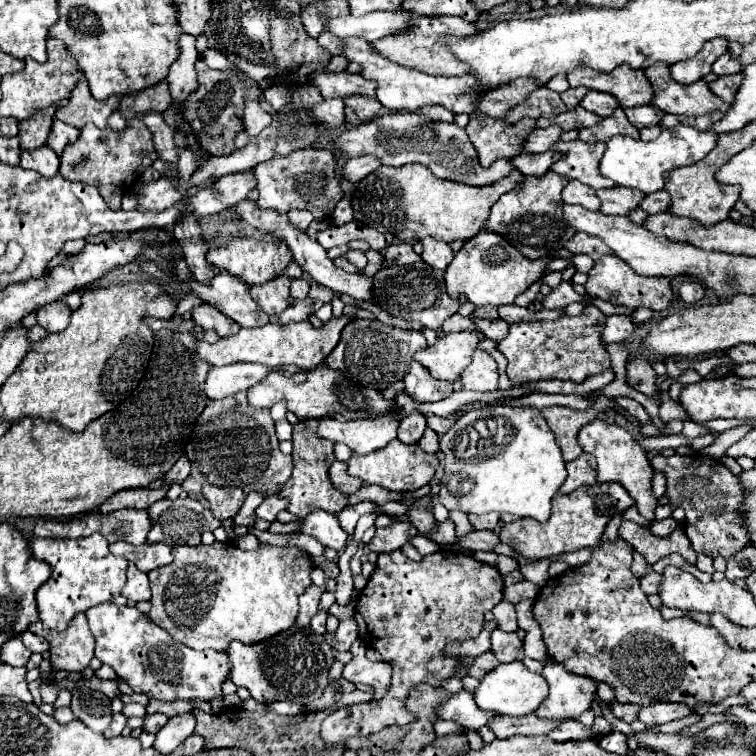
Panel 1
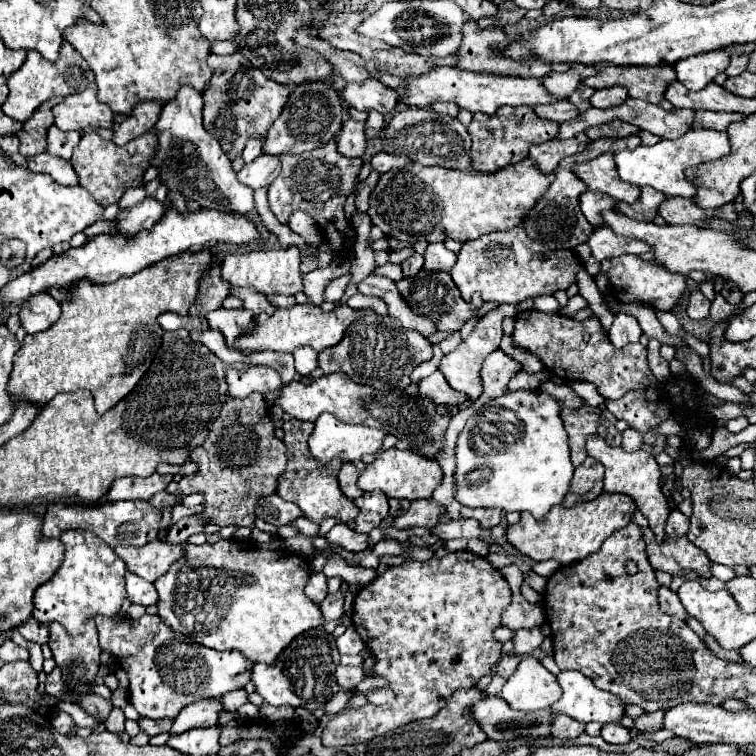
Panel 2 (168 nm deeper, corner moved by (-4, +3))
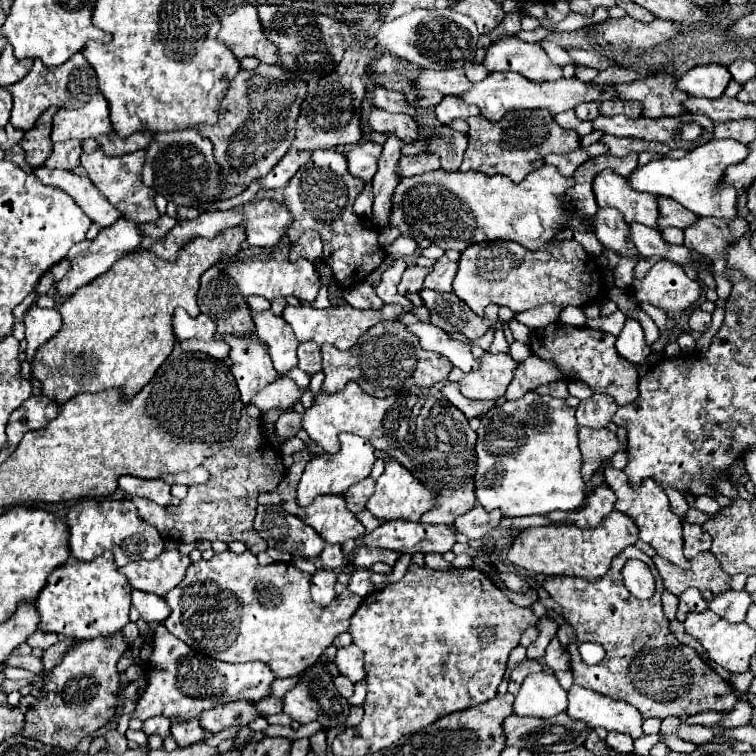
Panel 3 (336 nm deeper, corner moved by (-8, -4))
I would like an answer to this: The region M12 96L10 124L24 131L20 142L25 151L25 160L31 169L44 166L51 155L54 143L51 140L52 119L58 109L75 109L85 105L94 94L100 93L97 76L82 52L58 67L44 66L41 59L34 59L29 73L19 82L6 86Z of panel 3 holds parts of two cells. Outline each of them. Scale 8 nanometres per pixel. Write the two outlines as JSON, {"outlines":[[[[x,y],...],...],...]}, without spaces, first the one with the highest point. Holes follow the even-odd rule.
{"outlines":[[[[77,52],[70,60],[58,67],[44,66],[41,59],[34,59],[29,73],[19,82],[6,86],[12,96],[10,124],[23,131],[30,130],[39,116],[50,107],[75,109],[85,105],[94,94],[100,93],[97,76],[82,52]]],[[[50,107],[39,119],[35,121],[30,130],[24,131],[20,142],[25,151],[25,160],[31,169],[44,166],[45,161],[51,155],[54,143],[51,140],[52,119],[58,111],[56,107]]]]}

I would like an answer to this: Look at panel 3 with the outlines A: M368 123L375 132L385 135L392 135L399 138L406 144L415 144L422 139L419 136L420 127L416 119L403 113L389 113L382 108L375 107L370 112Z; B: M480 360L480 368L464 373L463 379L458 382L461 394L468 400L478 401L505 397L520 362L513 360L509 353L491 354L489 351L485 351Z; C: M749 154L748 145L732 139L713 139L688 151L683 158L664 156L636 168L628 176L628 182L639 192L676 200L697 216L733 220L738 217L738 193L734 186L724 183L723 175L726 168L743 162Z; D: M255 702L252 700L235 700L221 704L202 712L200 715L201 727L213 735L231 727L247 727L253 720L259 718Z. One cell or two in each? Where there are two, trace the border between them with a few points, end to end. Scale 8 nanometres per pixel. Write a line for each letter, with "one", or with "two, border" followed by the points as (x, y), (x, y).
A: one
B: one
C: one
D: one

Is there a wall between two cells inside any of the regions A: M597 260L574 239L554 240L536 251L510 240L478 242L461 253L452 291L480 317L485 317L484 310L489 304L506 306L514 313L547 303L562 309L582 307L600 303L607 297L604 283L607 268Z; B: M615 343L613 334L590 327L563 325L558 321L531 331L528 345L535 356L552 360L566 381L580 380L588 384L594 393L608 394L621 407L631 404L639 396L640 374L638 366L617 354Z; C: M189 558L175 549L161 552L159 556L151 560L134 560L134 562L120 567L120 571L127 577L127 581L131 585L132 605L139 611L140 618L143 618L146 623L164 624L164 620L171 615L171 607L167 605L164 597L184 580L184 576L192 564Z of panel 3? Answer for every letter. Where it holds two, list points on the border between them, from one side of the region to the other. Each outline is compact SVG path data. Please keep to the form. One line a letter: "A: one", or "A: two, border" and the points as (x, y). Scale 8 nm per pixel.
A: one
B: one
C: two, border (132, 590), (139, 589), (163, 597)

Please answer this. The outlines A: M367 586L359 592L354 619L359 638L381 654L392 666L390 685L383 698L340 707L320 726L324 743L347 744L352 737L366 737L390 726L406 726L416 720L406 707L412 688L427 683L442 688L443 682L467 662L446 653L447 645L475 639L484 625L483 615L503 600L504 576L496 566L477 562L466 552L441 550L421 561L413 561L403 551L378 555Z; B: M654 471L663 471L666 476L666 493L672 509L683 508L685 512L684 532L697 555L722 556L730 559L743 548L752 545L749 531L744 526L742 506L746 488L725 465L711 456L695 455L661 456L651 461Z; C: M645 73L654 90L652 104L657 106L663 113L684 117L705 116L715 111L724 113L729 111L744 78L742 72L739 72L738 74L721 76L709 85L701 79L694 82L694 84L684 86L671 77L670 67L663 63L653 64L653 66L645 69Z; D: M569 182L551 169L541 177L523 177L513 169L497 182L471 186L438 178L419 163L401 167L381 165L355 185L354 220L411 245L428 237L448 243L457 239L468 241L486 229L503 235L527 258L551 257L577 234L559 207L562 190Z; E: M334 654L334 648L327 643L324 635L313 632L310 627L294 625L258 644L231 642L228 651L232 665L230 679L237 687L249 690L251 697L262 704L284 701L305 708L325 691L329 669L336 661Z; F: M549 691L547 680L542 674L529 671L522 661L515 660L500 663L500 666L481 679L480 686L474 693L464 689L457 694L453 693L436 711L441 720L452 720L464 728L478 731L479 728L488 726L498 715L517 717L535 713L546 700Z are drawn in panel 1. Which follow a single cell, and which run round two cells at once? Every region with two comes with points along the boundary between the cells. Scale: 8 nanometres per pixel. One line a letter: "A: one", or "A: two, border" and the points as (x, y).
A: one
B: one
C: two, border (709, 85), (720, 98), (730, 105)
D: two, border (524, 177), (517, 188), (505, 193), (490, 208), (485, 228)
E: one
F: two, border (474, 693), (474, 700), (480, 707), (486, 710), (494, 710), (498, 714)

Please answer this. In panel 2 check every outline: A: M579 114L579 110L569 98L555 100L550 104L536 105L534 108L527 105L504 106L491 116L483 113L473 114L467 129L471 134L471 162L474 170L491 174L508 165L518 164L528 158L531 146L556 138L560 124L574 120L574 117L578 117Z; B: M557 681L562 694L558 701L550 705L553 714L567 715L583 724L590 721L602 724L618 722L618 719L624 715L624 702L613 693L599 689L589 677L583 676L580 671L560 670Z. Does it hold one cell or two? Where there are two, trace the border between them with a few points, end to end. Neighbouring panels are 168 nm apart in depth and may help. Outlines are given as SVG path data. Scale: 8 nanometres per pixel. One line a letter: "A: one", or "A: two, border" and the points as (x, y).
A: two, border (533, 108), (532, 110), (539, 117), (559, 124)
B: one

